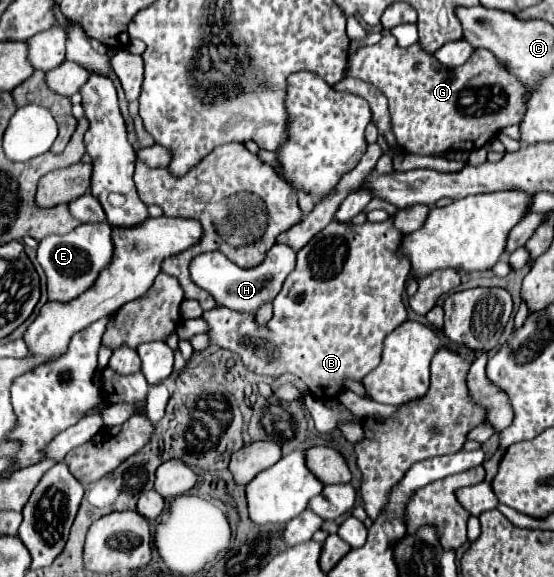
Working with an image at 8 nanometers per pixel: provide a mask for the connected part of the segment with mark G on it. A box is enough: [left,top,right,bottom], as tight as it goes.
[347,33,529,155]

